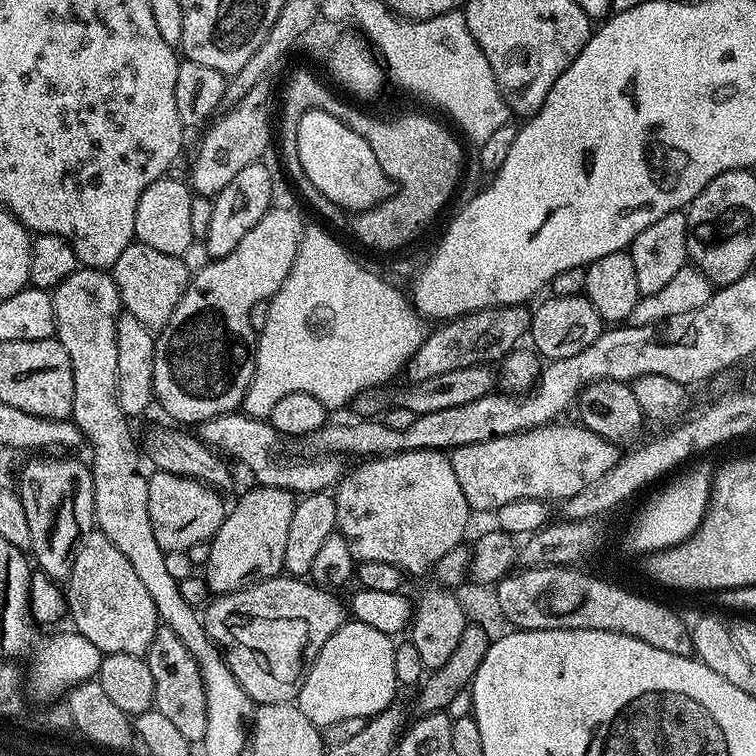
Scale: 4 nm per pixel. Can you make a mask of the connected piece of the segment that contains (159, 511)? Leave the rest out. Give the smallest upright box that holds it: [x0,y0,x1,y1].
[148,471,226,552]

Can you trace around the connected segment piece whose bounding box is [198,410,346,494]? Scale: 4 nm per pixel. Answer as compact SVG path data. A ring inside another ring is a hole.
M240 410L202 421L198 425L198 435L209 448L233 461L241 460L256 475L255 483L266 488L281 488L293 494L328 492L339 484L346 471L345 461L337 455L312 454L309 460L303 460L300 456L280 452L281 437L267 419L249 416Z

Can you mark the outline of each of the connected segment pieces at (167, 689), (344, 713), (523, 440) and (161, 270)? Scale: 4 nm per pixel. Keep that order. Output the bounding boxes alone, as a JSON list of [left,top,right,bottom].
[[146,626,206,742],[298,619,397,726],[450,422,621,512],[110,242,190,328]]

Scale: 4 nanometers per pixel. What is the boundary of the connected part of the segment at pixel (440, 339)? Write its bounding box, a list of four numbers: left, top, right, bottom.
[406,304,532,381]

